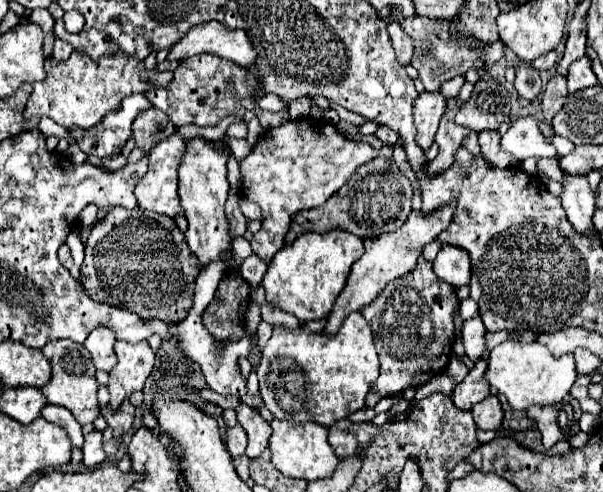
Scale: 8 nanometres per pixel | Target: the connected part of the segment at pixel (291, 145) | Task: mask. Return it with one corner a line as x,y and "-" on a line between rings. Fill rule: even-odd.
307,118
289,120
265,132
251,154
239,164
243,174
243,192
249,200
259,204
263,212
263,226
251,240
253,252
269,264
269,260
285,246
283,240
293,214
327,202
349,180
357,166
377,156
391,158
391,148
381,146
377,150
367,142
347,138
333,124
313,124
307,122

